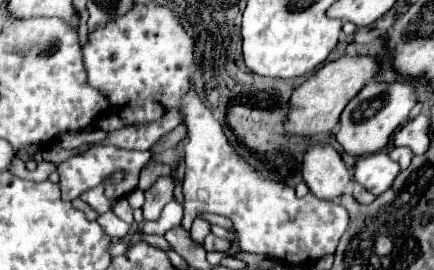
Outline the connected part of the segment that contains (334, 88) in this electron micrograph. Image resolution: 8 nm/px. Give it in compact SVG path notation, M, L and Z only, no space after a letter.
M341 56L339 60L327 62L321 70L317 70L293 92L289 100L289 116L285 124L287 134L311 138L317 134L333 132L349 100L353 100L361 92L361 88L379 74L379 68L381 62L375 60L373 56L353 56L353 58Z

